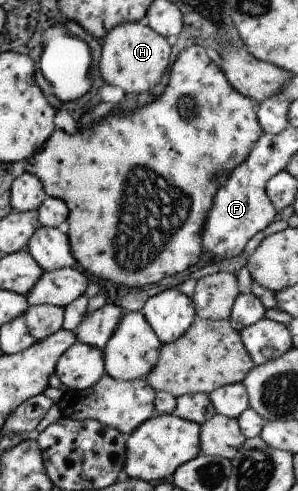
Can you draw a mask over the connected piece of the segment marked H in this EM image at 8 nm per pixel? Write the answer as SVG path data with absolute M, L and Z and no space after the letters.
M129 22L112 27L100 41L100 74L107 85L120 87L126 96L135 96L156 86L170 64L170 45L143 22Z

